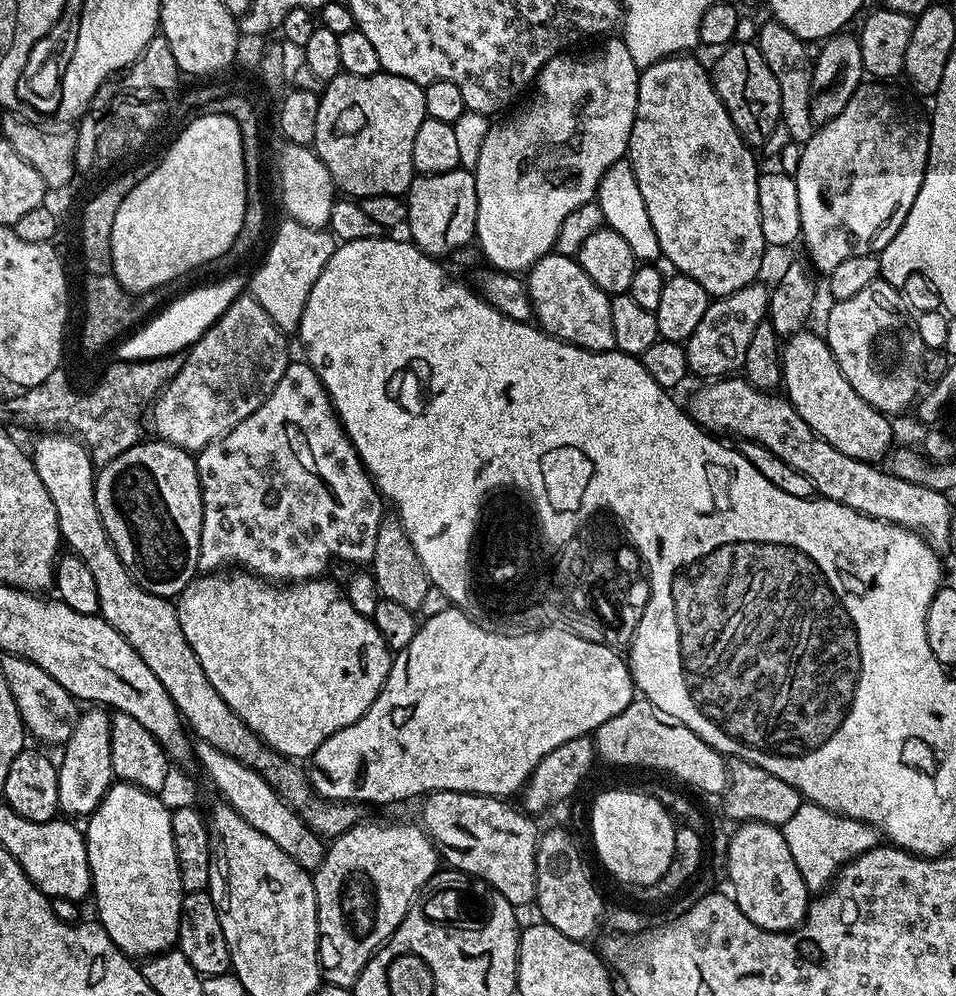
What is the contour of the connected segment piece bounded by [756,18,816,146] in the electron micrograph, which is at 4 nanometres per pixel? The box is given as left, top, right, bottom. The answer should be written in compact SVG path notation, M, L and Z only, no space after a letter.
M774 18L768 20L759 25L756 45L778 82L781 125L787 130L789 139L802 146L810 140L816 129L810 110L814 60L811 53L808 54L809 47L805 41Z

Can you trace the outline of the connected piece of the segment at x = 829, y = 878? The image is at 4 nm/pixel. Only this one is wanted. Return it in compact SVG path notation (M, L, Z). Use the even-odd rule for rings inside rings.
M801 802L790 822L782 825L786 838L786 846L790 846L790 854L794 857L794 866L798 866L798 874L802 874L802 882L806 882L809 893L819 894L836 878L837 872L877 847L878 833L866 822L843 816L841 812L831 812L811 802Z

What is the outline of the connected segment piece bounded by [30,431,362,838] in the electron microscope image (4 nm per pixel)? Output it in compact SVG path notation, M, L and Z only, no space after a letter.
M49 431L47 434L37 436L40 437L37 438L36 445L30 448L32 465L38 470L38 478L42 478L42 486L46 486L46 494L50 494L50 502L54 502L54 510L58 514L61 541L67 547L69 544L72 547L69 549L75 556L82 558L82 562L86 562L86 566L90 566L90 574L94 574L94 586L98 586L98 598L100 599L99 615L104 617L107 624L114 626L114 630L118 630L118 634L122 634L126 638L126 642L130 642L130 646L134 646L138 658L142 658L142 662L146 662L146 666L150 666L150 670L154 670L158 682L162 682L162 686L166 686L166 694L170 694L174 706L184 717L185 725L191 729L195 737L197 734L196 738L199 741L210 744L218 750L222 750L222 754L230 754L232 758L238 758L238 762L261 772L264 775L264 781L279 792L281 800L285 804L289 804L308 823L308 827L317 836L335 838L353 828L355 824L361 823L361 805L342 800L324 800L321 796L317 796L312 788L311 779L306 775L306 772L304 776L303 770L296 765L299 763L293 762L289 757L281 756L279 752L273 752L271 748L267 747L260 737L253 734L250 726L246 726L246 722L242 722L242 718L238 718L238 714L234 714L234 710L230 710L230 706L226 706L222 694L218 694L218 690L214 690L210 678L206 678L206 670L202 670L202 662L198 662L198 654L194 654L190 642L186 642L186 634L182 634L182 625L178 623L175 603L169 597L146 591L136 581L136 577L128 571L122 558L118 558L118 554L106 534L106 526L102 526L102 518L98 514L96 472L87 448L71 434Z

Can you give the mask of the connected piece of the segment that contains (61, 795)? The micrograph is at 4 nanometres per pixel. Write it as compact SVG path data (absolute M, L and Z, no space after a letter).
M92 706L81 711L78 726L74 734L63 744L61 756L58 756L58 802L59 811L65 817L87 818L102 802L108 789L114 783L112 763L110 762L110 730L112 716L103 707Z

